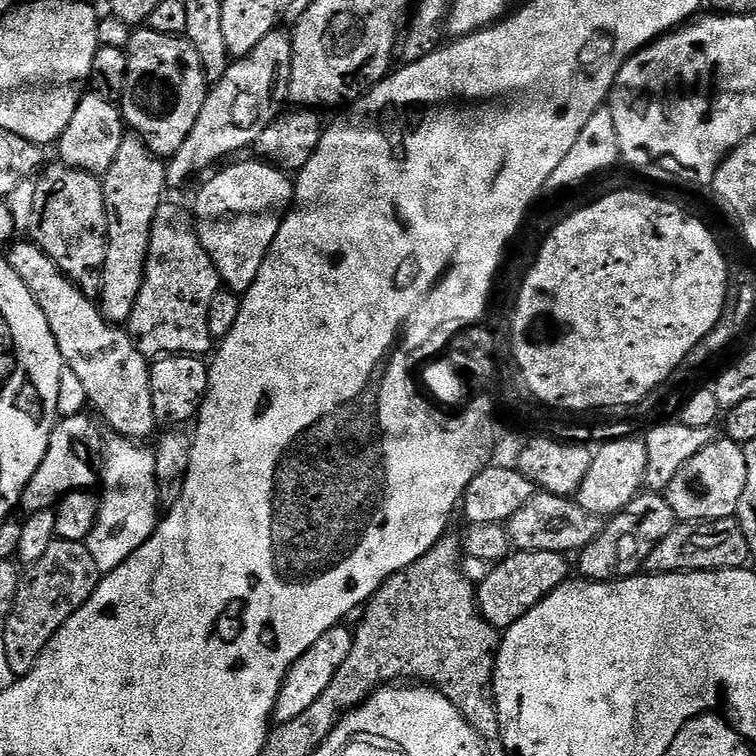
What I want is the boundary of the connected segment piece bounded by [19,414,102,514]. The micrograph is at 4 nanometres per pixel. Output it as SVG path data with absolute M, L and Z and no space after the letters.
M81 414L57 419L56 429L50 434L50 446L46 446L46 458L42 458L38 470L34 470L34 478L30 478L20 496L19 507L25 508L25 513L47 512L55 509L64 496L95 489L95 484L97 487L98 461L102 452L99 447L95 448L95 444L99 445L101 440L100 432L96 429L97 421L89 416Z

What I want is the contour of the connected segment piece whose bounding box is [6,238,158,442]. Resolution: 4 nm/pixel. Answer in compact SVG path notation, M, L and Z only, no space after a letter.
M24 238L21 244L13 243L7 249L6 259L8 264L26 282L26 290L34 294L38 306L42 306L42 314L46 314L46 322L50 322L50 330L54 334L54 342L62 354L65 365L68 365L79 377L83 389L88 395L87 403L96 407L95 415L101 421L112 427L119 435L127 436L129 440L137 442L147 441L147 436L158 428L156 415L154 414L154 398L150 398L150 367L149 357L143 356L134 346L132 337L128 335L123 327L111 324L100 312L99 303L93 297L87 296L69 276L60 269L31 239Z

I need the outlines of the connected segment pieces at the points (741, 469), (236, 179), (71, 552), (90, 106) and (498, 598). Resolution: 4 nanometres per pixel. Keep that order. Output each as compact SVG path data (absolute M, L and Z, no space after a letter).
M720 438L694 454L694 458L674 474L670 486L662 494L666 502L670 502L670 510L674 510L677 521L726 520L736 515L742 490L746 490L747 473L743 447L733 440Z
M259 158L251 159L244 160L241 164L229 163L224 166L229 168L221 167L212 174L217 176L209 175L209 180L201 186L200 193L196 196L196 208L194 207L196 233L206 254L210 254L214 262L216 273L220 275L220 283L227 291L237 294L243 294L250 290L250 286L254 286L254 278L258 278L258 270L262 270L262 262L266 262L266 254L282 226L284 217L294 204L294 184L289 173Z
M55 539L50 542L46 554L38 558L21 575L18 598L14 598L14 610L3 621L2 634L6 638L6 662L10 662L13 677L28 676L34 670L34 662L42 650L74 618L78 610L94 594L100 585L102 573L90 555L87 543Z
M94 91L80 97L78 106L74 110L74 118L70 118L70 126L66 126L60 135L59 163L65 168L77 168L83 172L100 178L114 166L114 158L118 155L118 146L122 146L126 135L124 117L119 107L113 101L102 98Z
M513 551L505 560L491 569L492 572L476 588L476 598L486 623L497 631L505 632L518 618L522 618L542 598L549 596L559 584L569 579L569 557L562 552Z

